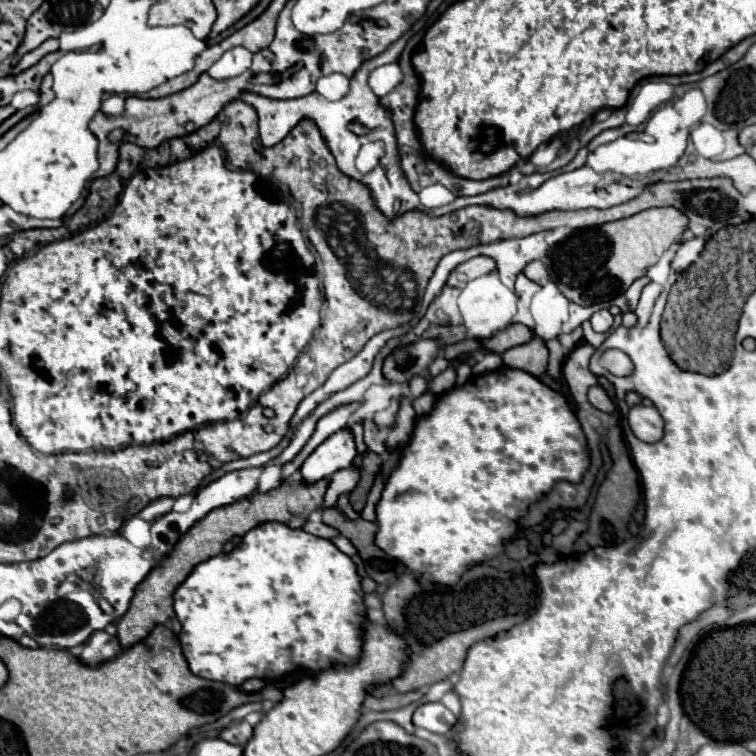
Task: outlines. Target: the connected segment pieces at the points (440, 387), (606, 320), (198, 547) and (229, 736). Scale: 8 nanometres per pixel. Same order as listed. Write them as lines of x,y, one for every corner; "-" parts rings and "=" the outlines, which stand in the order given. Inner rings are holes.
450,366
448,370
444,370
442,374
438,374
438,376
434,376
434,378
430,380
428,392
432,392
432,394
442,394
442,392
446,392
446,390
452,390
452,388
454,388
454,378
456,378
456,372
454,372
454,368
=
600,310
600,312
596,312
596,314
590,318
590,322
592,322
592,328
594,328
596,332
608,332
608,330
612,328
614,316
612,316
608,310
=
322,478
322,482
314,482
314,484
306,484
302,480
294,480
294,482
286,482
270,492
254,492
248,498
242,498
230,506
222,506
218,510
212,510
210,514
206,514
206,518
202,518
200,522
196,522
174,546
174,550
162,560
160,566
156,566
142,584
138,584
136,594
130,602
128,612
118,618
116,626
118,626
118,640
124,648
144,640
150,630
156,624
166,622
168,618
174,616
174,592
176,588
188,578
188,574
194,570
194,566
198,566
200,562
206,562
218,554
222,554
222,548
226,542
230,542
234,536
244,536
248,530
252,530
254,526
262,524
262,522
284,522
290,528
302,528
304,522
308,520
308,516
322,508
324,504
324,494
328,490
330,478
=
242,720
242,722
236,722
236,724
228,726
228,728
224,728
220,732
220,738
230,742
230,744
246,746
246,742
252,738
252,734
254,734
254,728
246,720

